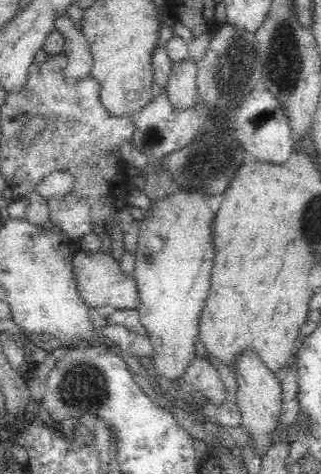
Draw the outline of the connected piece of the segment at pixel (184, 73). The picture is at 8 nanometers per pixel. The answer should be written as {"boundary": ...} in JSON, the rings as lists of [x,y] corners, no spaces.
{"boundary":[[[181,60],[172,65],[171,75],[165,85],[165,94],[175,110],[187,110],[193,106],[197,97],[196,75],[198,65]]]}

